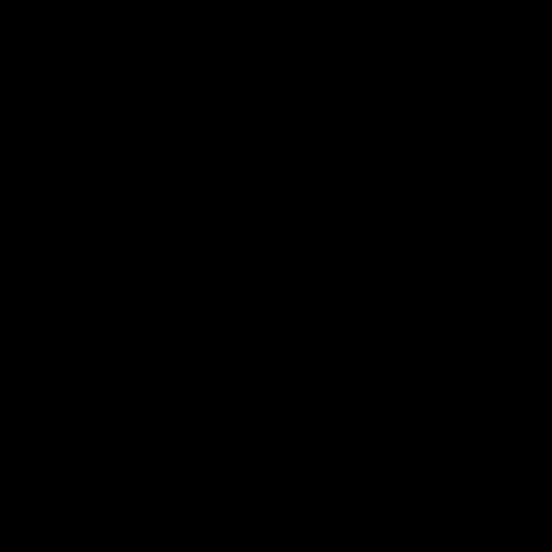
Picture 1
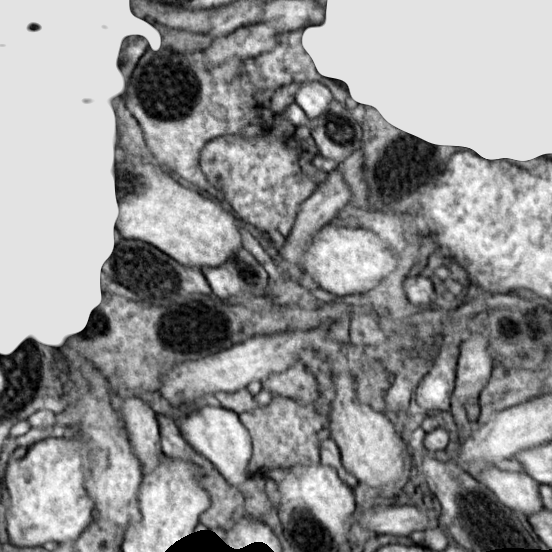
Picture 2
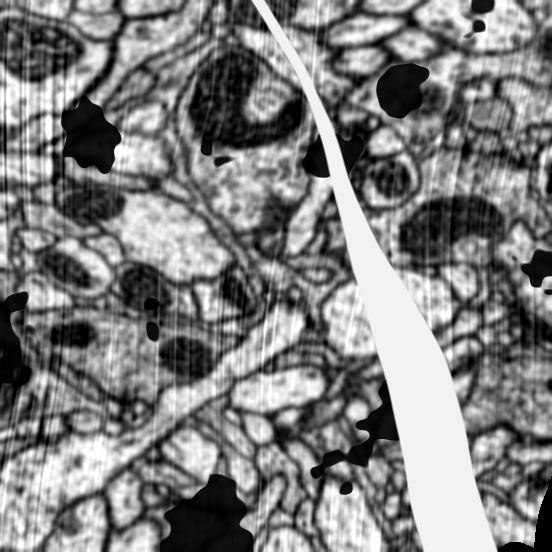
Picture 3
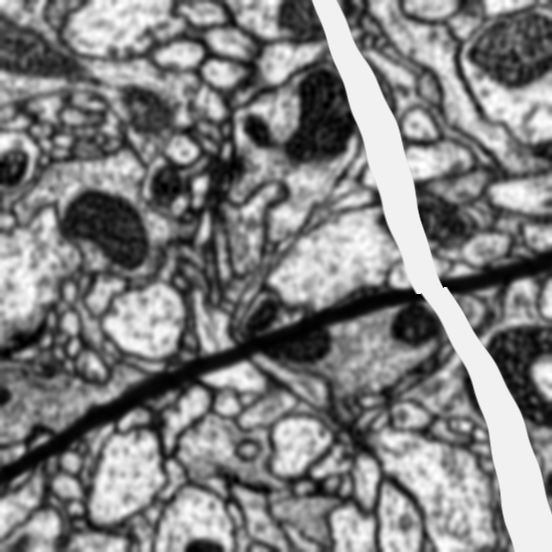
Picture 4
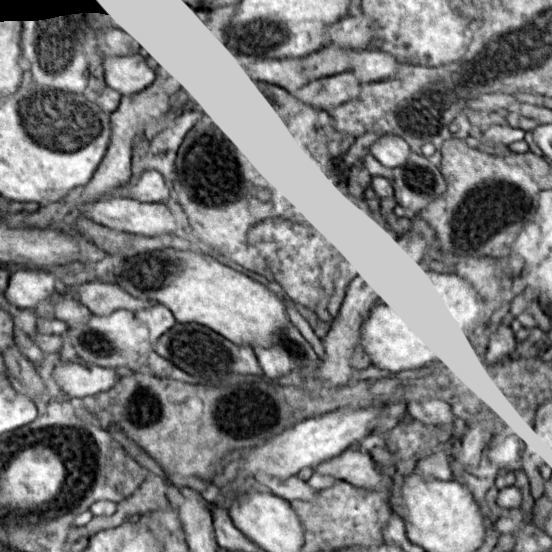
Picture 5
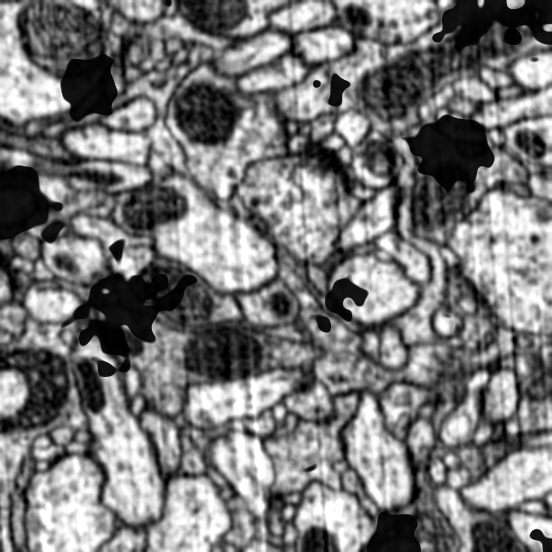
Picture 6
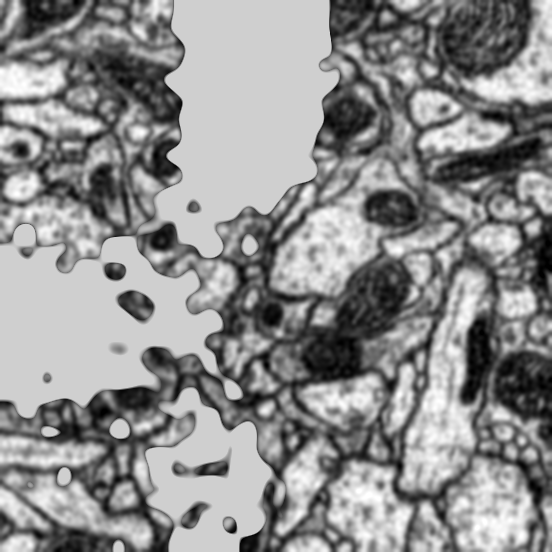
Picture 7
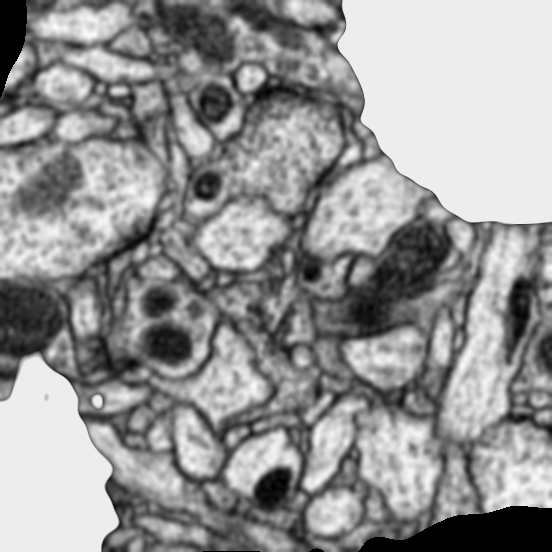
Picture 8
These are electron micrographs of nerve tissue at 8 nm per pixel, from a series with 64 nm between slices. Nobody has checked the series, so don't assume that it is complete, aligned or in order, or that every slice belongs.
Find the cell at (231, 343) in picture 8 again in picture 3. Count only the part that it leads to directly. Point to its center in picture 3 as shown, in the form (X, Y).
(346, 528)

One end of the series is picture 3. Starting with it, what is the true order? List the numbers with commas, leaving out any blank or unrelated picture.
3, 4, 5, 2, 6, 7, 8

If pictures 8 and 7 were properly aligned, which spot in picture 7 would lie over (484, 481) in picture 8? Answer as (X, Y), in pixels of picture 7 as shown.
(454, 518)

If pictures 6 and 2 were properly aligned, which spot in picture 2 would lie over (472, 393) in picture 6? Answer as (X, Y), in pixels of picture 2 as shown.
(445, 356)

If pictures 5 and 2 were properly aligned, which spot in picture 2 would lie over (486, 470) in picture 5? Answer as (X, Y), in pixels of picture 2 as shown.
(415, 409)

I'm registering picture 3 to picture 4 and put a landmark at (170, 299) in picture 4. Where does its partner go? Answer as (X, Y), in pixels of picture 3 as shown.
(341, 291)

